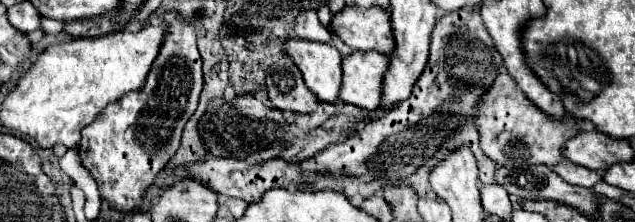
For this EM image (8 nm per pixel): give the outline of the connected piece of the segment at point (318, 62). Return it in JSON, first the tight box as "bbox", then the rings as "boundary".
{"bbox":[286,39,340,103],"boundary":[[[286,39],[286,53],[302,71],[306,87],[324,103],[334,103],[340,95],[340,63],[336,47],[306,39]]]}

